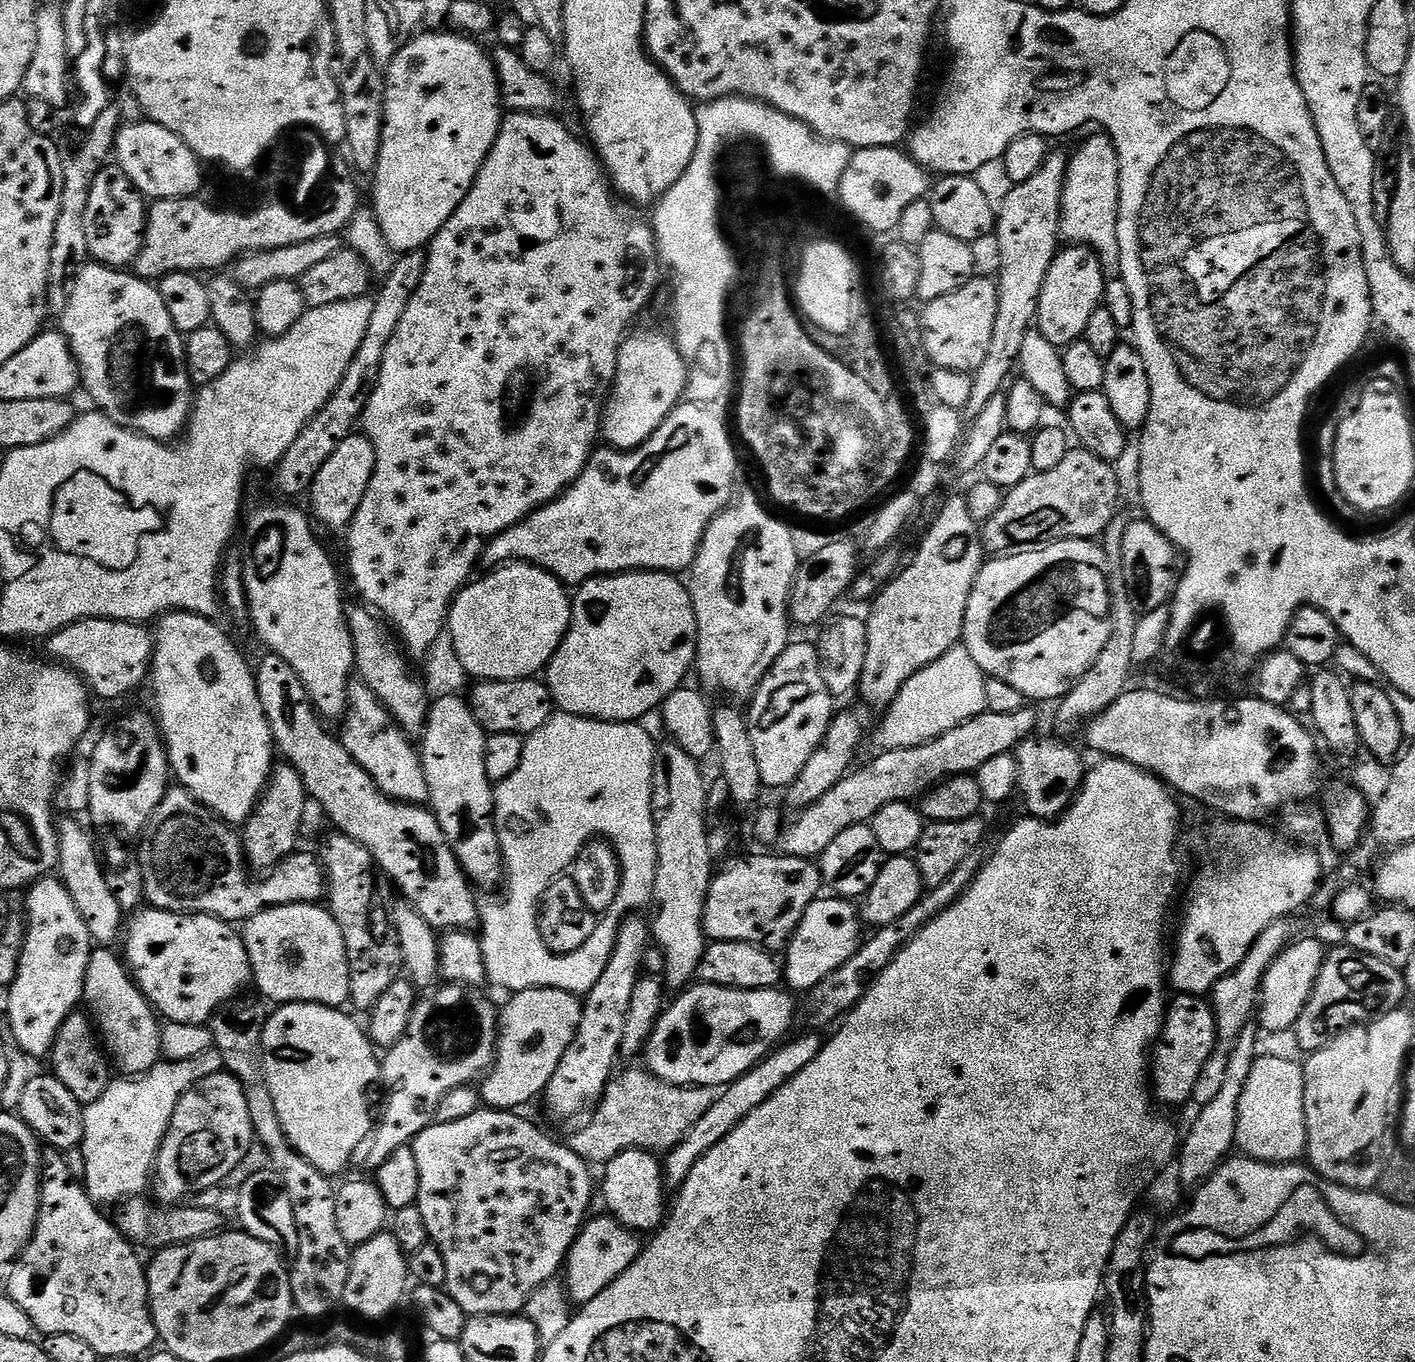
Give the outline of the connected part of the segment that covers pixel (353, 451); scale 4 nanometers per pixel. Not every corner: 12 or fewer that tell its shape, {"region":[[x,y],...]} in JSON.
{"region":[[347,436],[314,478],[311,515],[347,529],[375,469],[371,440]]}

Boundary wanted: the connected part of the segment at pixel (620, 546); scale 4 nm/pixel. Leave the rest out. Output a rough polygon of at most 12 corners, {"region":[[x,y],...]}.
{"region":[[677,404],[487,541],[565,586],[691,569],[732,503],[722,417]]}

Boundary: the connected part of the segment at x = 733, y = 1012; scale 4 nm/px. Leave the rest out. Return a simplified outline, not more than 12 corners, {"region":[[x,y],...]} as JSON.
{"region":[[696,982],[642,1053],[723,1089],[793,1031],[794,996]]}

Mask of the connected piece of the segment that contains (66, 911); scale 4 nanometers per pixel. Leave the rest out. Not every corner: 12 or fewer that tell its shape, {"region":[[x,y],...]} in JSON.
{"region":[[58,878],[27,889],[7,989],[18,1046],[47,1057],[94,951]]}

